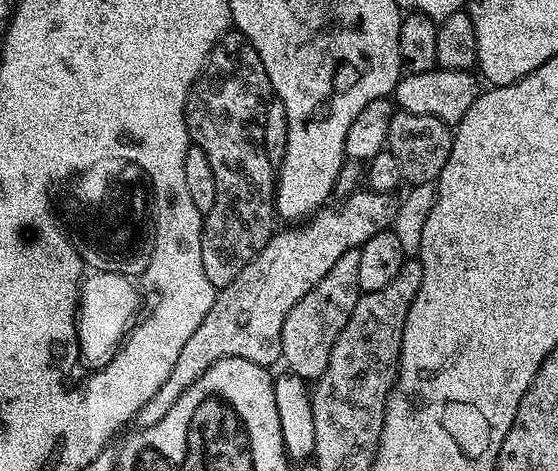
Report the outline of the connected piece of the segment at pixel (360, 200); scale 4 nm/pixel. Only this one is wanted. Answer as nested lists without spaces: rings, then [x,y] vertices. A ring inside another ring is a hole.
[[[358,189],[351,197],[333,205],[337,207],[326,205],[317,214],[310,215],[308,219],[296,225],[286,226],[284,228],[286,231],[278,230],[274,233],[267,241],[267,245],[255,257],[255,261],[251,261],[251,265],[247,265],[247,269],[243,269],[243,273],[239,273],[239,277],[235,277],[231,285],[220,288],[214,294],[213,304],[207,317],[203,317],[199,329],[195,329],[195,333],[191,333],[191,337],[187,340],[187,345],[183,345],[179,358],[175,361],[175,369],[171,369],[171,377],[167,377],[167,381],[163,381],[163,385],[159,385],[153,396],[137,410],[136,426],[150,427],[155,425],[155,421],[163,421],[171,405],[175,405],[175,401],[179,401],[179,397],[187,389],[191,389],[191,385],[195,385],[195,381],[211,365],[215,365],[215,361],[227,357],[243,357],[243,361],[255,361],[255,365],[260,367],[272,368],[273,363],[280,364],[283,321],[287,321],[287,313],[295,309],[295,301],[301,300],[325,276],[327,269],[331,269],[331,265],[335,265],[335,261],[343,257],[343,253],[356,251],[368,239],[375,237],[375,233],[390,230],[397,216],[398,202],[396,194],[384,195],[368,189]]]

